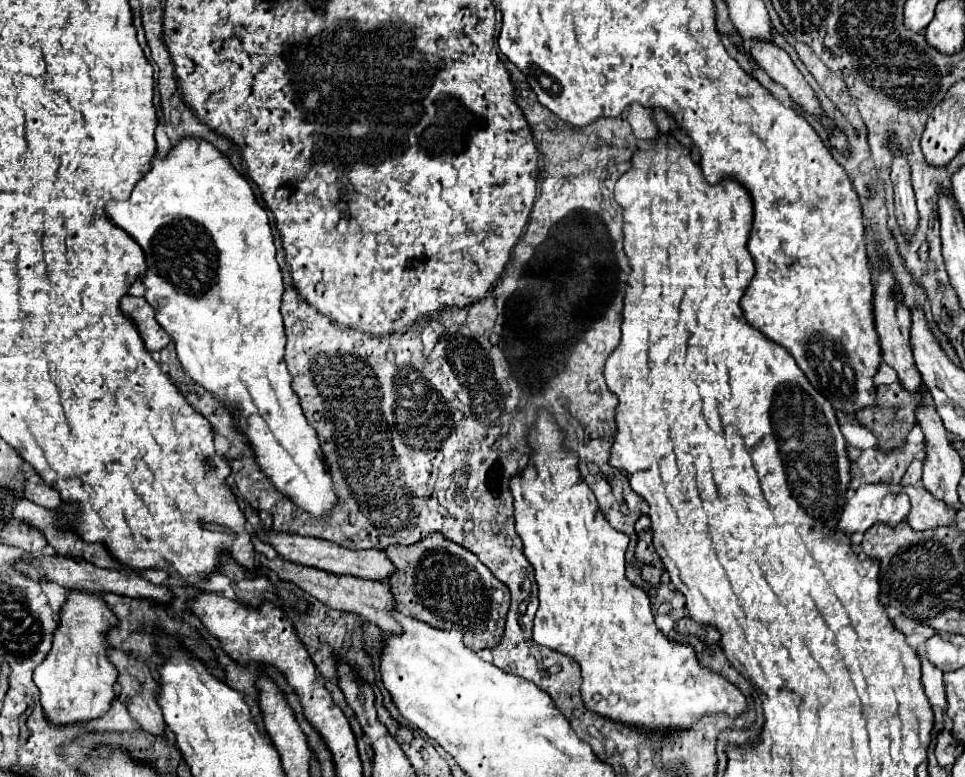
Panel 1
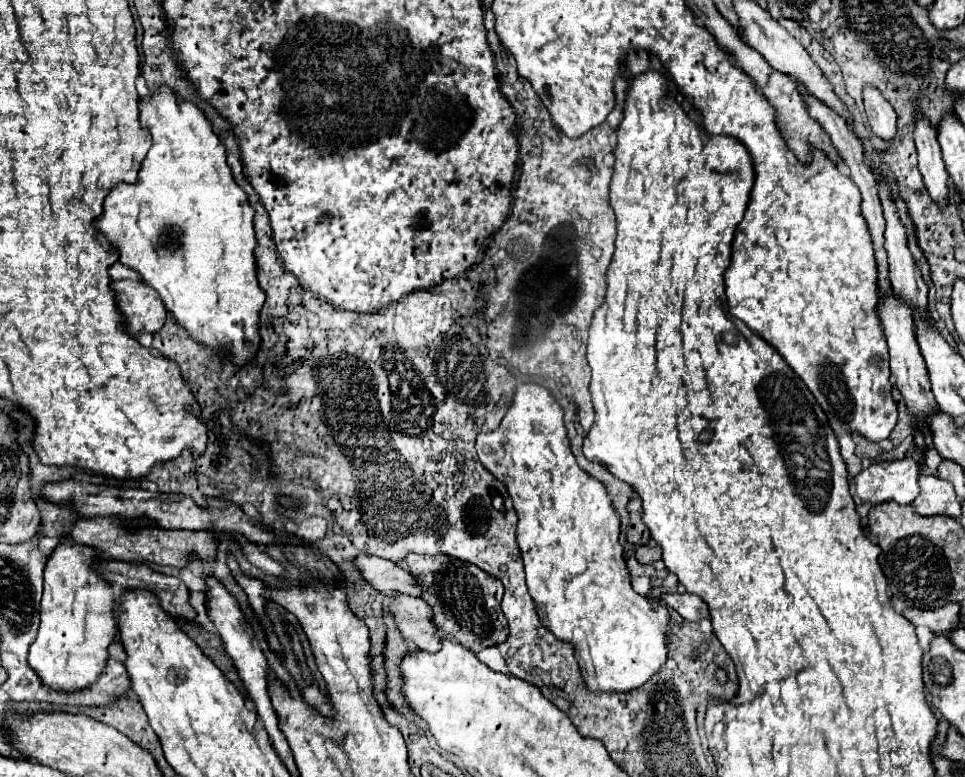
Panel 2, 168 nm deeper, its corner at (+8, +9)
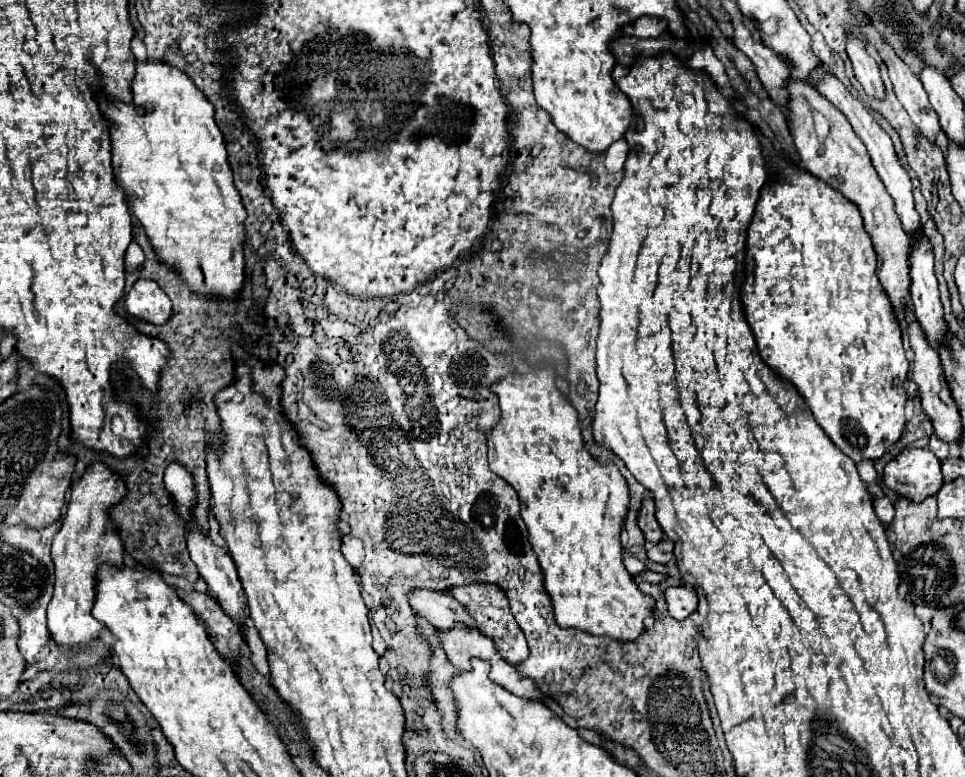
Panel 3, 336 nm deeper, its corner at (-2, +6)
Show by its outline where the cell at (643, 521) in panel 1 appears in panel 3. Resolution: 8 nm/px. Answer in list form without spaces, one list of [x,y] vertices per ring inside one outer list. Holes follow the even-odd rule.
[[[652,497],[642,499],[640,513],[638,513],[638,527],[642,529],[646,541],[650,541],[650,543],[658,543],[664,539],[664,533],[654,517],[654,499]]]

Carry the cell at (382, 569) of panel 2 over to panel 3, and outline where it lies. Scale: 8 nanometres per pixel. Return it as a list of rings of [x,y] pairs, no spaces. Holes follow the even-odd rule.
[[[416,589],[414,593],[410,593],[410,605],[420,617],[428,619],[434,627],[444,631],[452,629],[456,623],[464,623],[470,629],[476,627],[470,613],[448,593]]]

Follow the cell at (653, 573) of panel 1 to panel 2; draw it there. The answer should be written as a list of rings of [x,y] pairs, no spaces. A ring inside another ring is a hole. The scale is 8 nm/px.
[[[646,544],[636,550],[636,560],[640,564],[652,564],[652,562],[660,560],[660,554],[662,554],[662,550],[656,544]]]

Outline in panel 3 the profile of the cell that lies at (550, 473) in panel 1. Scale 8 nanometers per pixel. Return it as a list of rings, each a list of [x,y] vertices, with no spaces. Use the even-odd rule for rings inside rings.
[[[540,363],[524,373],[512,373],[490,385],[498,397],[500,421],[488,431],[488,463],[520,499],[520,515],[528,529],[528,541],[544,571],[544,585],[552,597],[556,623],[576,627],[592,635],[608,635],[620,641],[634,641],[644,633],[644,617],[652,611],[652,597],[644,595],[622,563],[620,531],[628,513],[628,485],[620,471],[594,459],[584,447],[578,413],[556,387],[556,371]]]

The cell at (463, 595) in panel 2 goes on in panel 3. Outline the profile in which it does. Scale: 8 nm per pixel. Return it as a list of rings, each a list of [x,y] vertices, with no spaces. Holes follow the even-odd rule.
[[[480,583],[480,585],[468,585],[468,587],[452,587],[448,593],[454,595],[454,597],[470,611],[470,615],[478,621],[478,631],[480,631],[482,635],[490,637],[490,639],[496,643],[498,653],[500,653],[506,661],[510,661],[510,663],[522,663],[522,661],[528,659],[530,651],[528,651],[526,639],[524,639],[522,631],[520,631],[520,635],[518,635],[518,629],[520,629],[520,627],[518,627],[516,621],[512,619],[512,613],[510,613],[510,607],[508,607],[508,597],[506,597],[506,593],[504,593],[500,587]]]

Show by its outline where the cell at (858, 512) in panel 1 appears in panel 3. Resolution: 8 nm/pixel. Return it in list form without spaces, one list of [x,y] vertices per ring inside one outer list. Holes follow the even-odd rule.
[[[904,449],[884,467],[884,483],[900,497],[922,501],[944,483],[940,461],[930,449]]]

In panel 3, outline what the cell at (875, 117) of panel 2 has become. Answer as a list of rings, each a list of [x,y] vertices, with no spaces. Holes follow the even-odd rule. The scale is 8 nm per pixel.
[[[848,35],[848,37],[846,37],[846,53],[848,53],[850,61],[852,61],[854,75],[856,75],[856,79],[862,83],[864,91],[866,91],[870,97],[882,99],[882,95],[884,95],[884,85],[882,85],[882,79],[880,79],[878,63],[866,53],[862,41],[854,39],[854,35]]]

